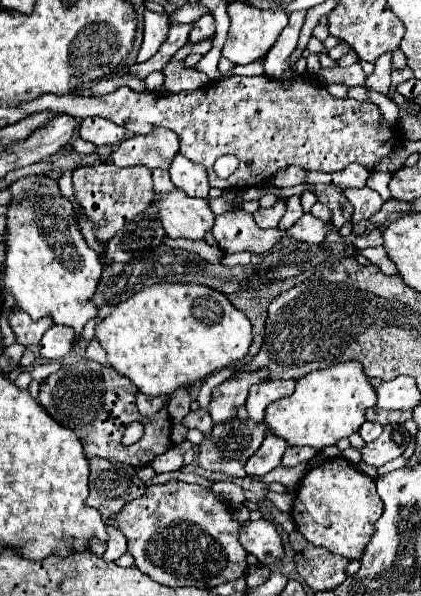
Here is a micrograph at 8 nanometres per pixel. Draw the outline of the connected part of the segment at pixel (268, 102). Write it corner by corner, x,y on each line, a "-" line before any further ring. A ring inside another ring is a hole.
266,75
258,77
228,77
220,83
206,83
196,91
180,91
180,93
136,93
130,87
120,87
114,93
108,93
104,97
72,97
72,95
52,95
44,93
38,95
32,101
24,101
18,105
20,109
28,111
28,115
40,113
40,111
54,111
54,113
66,113
72,117
86,119
90,115
100,115
106,119
112,119
114,123
122,125
126,131
132,131
134,135
148,135
156,127
168,127
180,137
180,153
194,161
196,165
202,165
208,173
208,181
212,187
218,189
246,189
250,185
256,185
264,179
270,179
280,169
286,169
290,165
296,165
306,171
324,171
334,173
346,169
350,163
360,163
368,171
374,171
374,167
388,157
394,147
400,143
396,131
384,123
384,117
378,109
378,105
370,101
356,101
356,99
338,99
328,93
328,89
318,83
312,77
298,75
292,79
292,85
284,85
278,79
268,79
-
232,153
238,157
240,165
238,169
228,177
220,179
216,177
212,165
218,157

